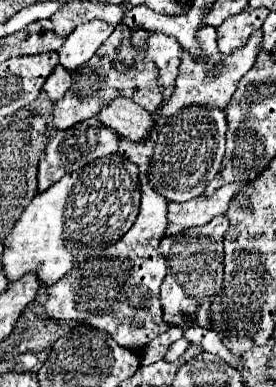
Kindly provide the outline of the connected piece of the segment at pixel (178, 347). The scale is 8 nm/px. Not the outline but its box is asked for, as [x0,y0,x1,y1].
[165,337,191,359]

